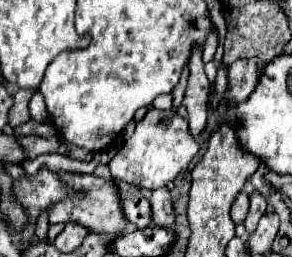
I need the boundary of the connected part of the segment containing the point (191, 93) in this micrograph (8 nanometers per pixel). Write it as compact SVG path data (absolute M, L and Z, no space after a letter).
M194 49L194 53L192 53L188 69L190 69L190 77L188 77L188 89L184 93L182 105L188 111L190 125L192 127L202 127L202 125L206 125L206 119L208 119L210 83L208 83L208 77L204 75L202 53L198 49Z

